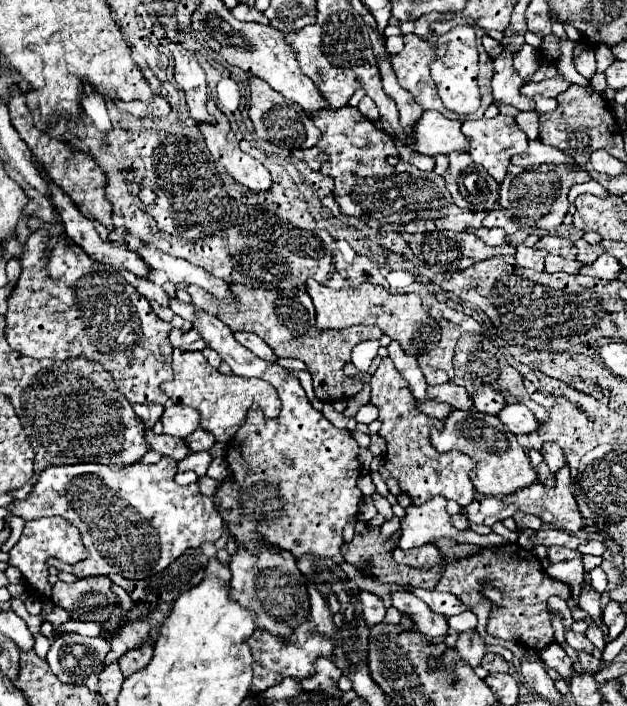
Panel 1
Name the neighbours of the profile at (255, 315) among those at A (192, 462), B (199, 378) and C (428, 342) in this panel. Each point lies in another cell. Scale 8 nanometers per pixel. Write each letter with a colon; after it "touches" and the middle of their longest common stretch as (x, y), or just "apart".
A: apart
B: apart
C: touches (337, 329)

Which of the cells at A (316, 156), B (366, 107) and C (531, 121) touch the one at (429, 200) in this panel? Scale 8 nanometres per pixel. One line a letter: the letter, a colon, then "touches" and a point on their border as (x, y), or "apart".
A: touches (324, 153)
B: touches (363, 115)
C: apart

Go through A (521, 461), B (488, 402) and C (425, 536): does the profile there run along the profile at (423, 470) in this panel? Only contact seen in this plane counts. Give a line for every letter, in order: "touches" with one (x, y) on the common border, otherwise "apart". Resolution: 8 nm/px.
A: touches (454, 451)
B: apart
C: touches (430, 499)

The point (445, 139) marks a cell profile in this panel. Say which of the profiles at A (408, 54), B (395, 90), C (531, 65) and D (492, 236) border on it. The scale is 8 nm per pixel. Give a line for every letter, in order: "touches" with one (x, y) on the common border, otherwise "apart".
A: touches (435, 110)
B: touches (415, 121)
C: apart
D: apart

